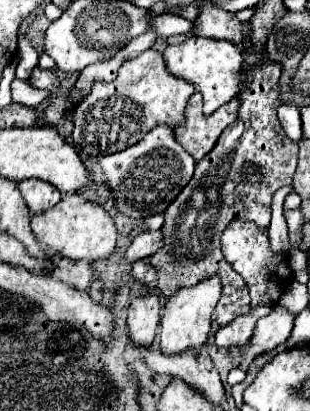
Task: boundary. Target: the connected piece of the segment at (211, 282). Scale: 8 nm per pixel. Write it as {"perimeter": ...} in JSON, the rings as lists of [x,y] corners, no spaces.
{"perimeter":[[[208,278],[192,288],[178,290],[164,306],[160,320],[160,350],[164,354],[182,354],[188,350],[200,352],[210,334],[212,312],[220,298],[220,278]]]}

